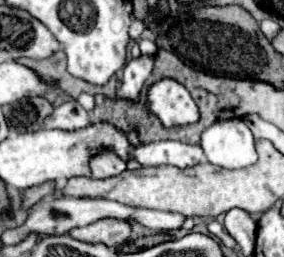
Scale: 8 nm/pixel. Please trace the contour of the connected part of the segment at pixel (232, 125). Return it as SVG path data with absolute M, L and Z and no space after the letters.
M220 119L204 129L200 145L212 165L242 169L258 161L256 139L240 119Z

